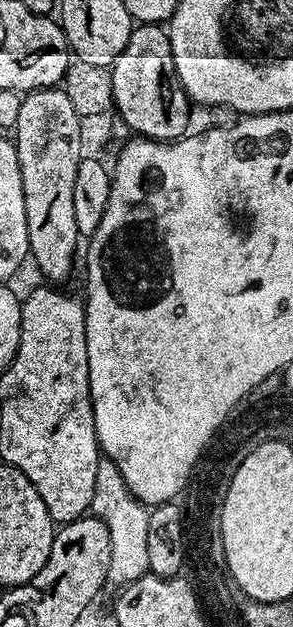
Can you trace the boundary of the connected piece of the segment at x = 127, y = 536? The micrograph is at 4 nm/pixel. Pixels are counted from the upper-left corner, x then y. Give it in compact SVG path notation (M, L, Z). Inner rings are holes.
M102 458L96 466L96 490L92 494L90 512L108 526L112 538L112 562L108 562L108 581L121 586L150 572L148 566L148 522L150 508L140 503L124 482L116 462Z

